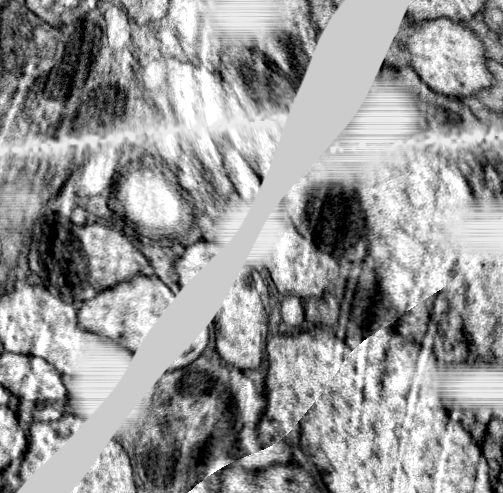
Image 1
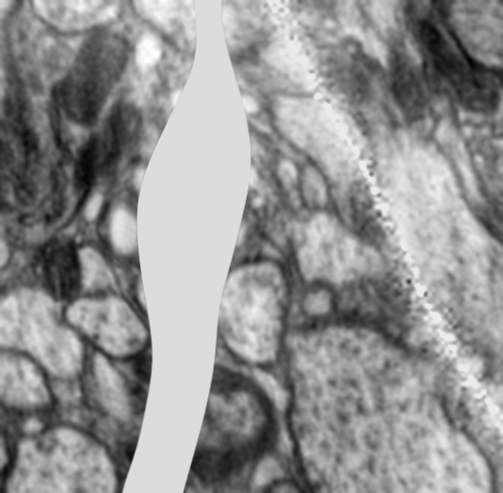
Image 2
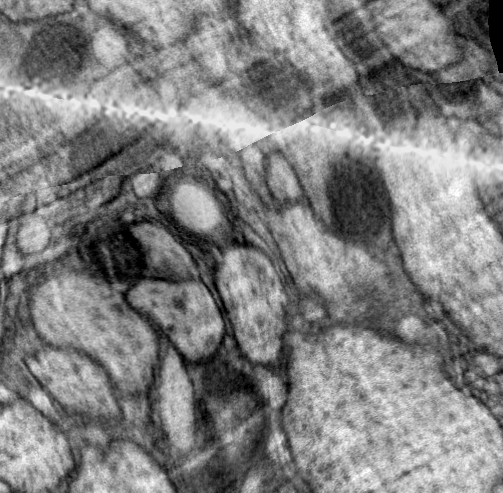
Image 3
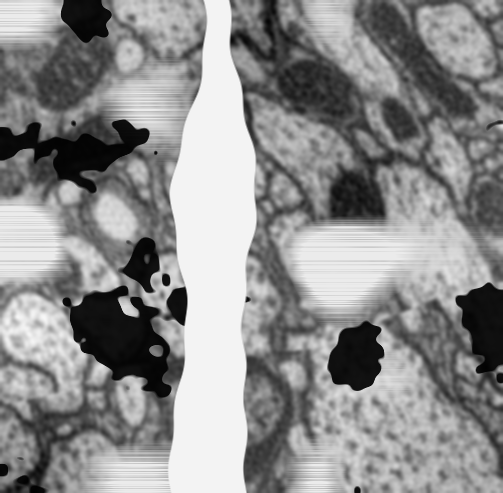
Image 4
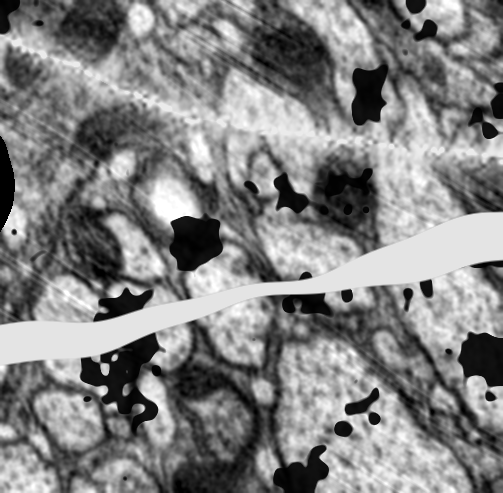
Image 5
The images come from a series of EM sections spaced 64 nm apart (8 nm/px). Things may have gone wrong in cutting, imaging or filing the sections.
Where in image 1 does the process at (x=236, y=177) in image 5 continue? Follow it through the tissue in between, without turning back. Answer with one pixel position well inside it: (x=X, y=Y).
(x=205, y=147)

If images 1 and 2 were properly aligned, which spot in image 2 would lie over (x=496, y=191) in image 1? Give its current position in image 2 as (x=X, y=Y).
(x=482, y=173)

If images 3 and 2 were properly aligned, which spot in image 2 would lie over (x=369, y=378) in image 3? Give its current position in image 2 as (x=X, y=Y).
(x=372, y=393)

